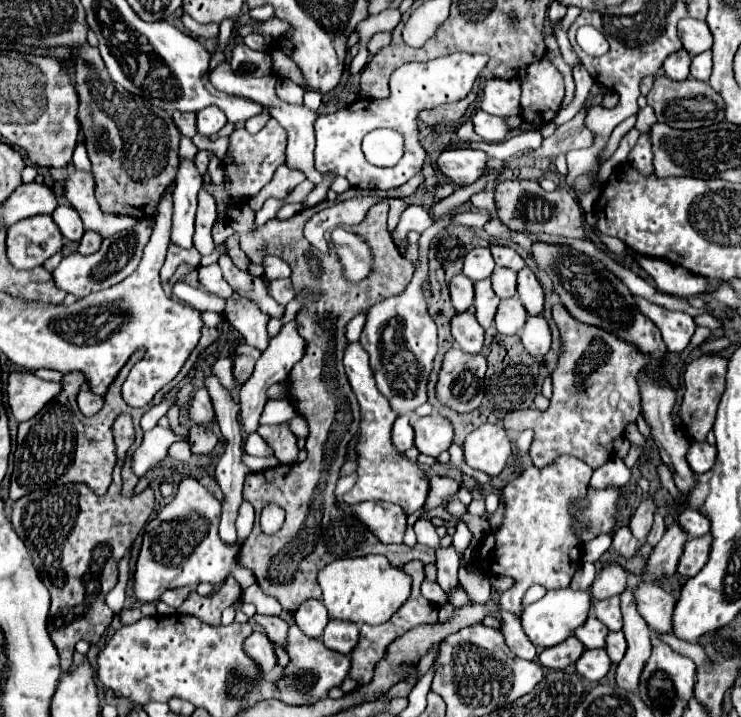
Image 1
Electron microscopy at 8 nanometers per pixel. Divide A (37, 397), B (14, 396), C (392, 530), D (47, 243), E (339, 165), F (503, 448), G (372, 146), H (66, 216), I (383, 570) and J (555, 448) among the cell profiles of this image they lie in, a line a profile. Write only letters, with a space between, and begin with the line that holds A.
A B
C
D
E
F
G
H
I
J

